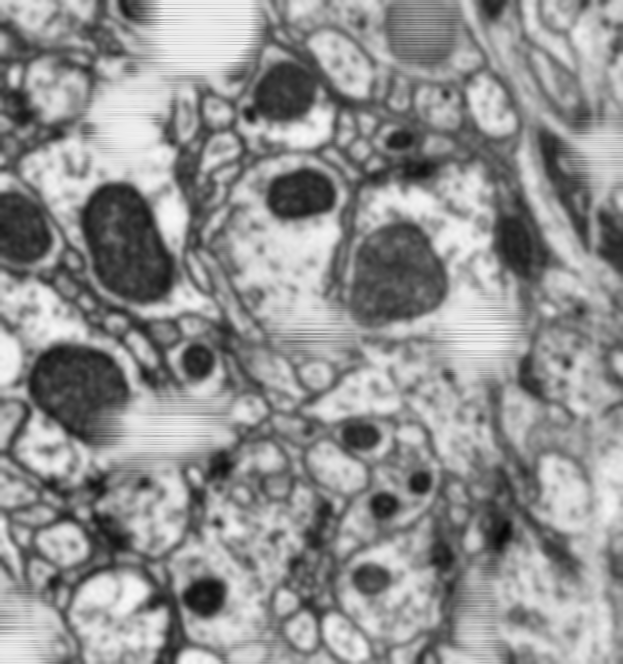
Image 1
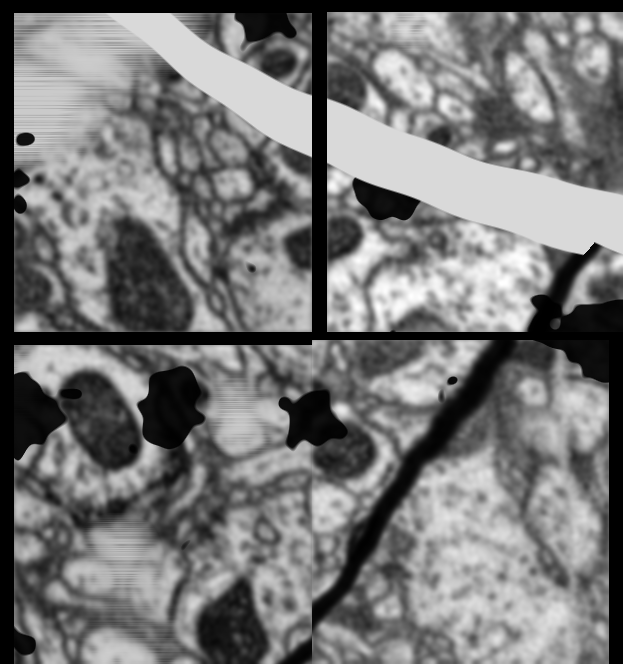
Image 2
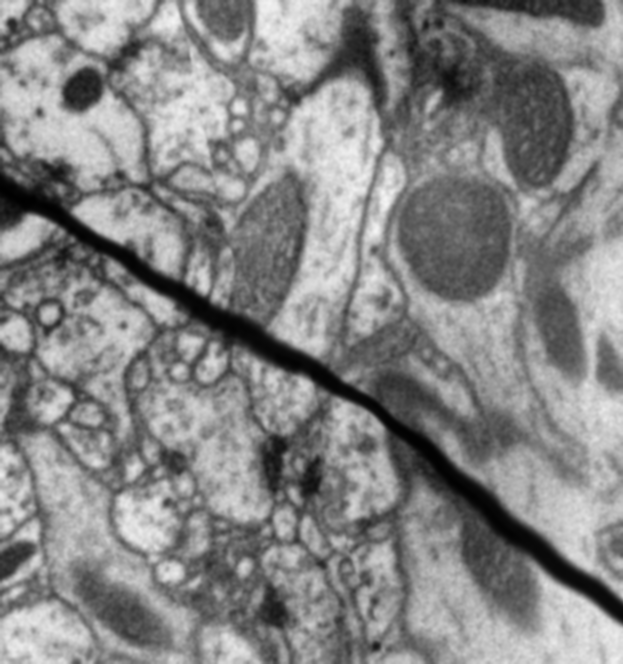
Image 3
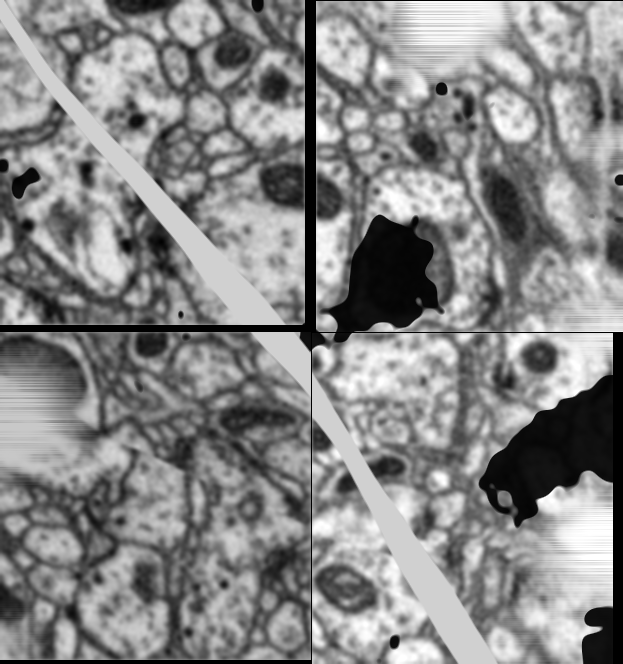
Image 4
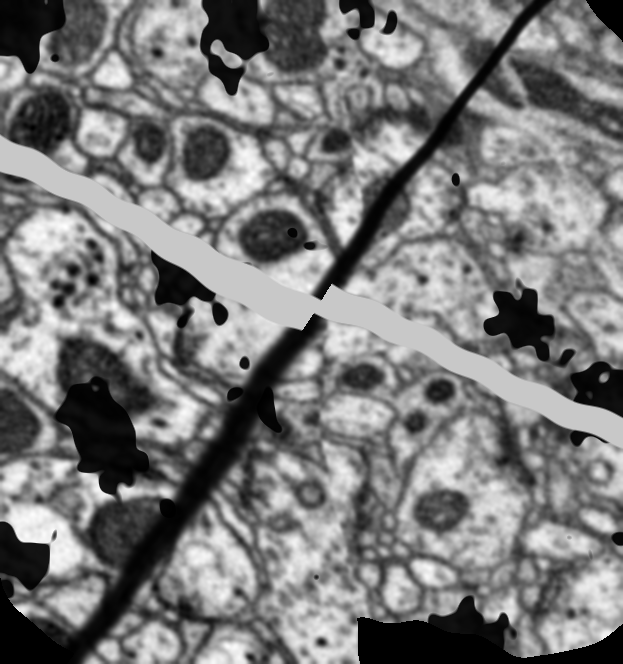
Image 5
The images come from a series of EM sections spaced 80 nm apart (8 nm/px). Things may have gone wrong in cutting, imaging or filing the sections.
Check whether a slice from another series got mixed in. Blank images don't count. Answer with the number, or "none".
3

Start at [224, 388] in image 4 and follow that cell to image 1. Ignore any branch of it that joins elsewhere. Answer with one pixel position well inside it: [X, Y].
[245, 327]

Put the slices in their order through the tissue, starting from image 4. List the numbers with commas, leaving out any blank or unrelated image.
4, 5, 1, 2

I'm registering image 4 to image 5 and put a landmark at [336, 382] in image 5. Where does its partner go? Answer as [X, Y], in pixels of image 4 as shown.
[300, 423]

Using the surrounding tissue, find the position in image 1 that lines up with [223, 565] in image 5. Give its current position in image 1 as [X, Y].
[162, 509]

